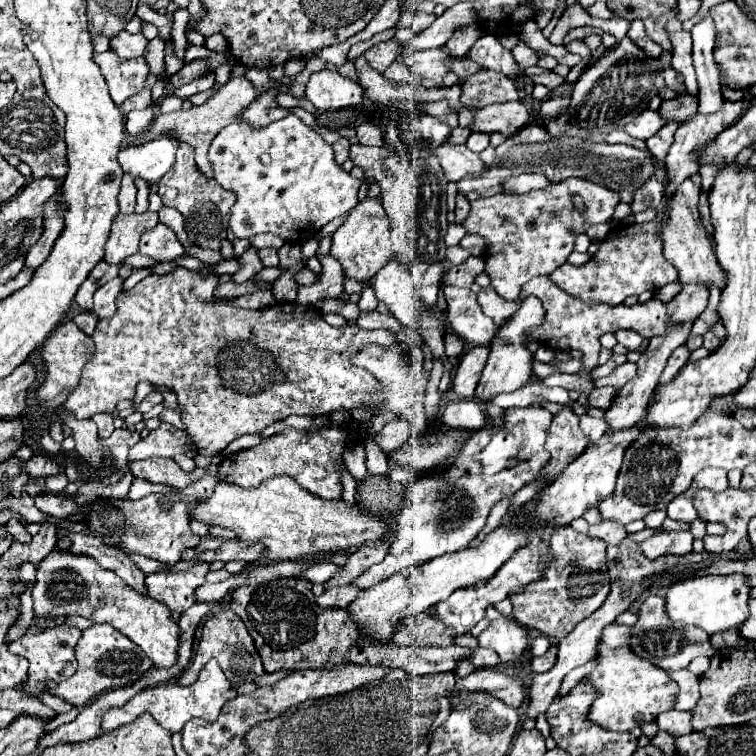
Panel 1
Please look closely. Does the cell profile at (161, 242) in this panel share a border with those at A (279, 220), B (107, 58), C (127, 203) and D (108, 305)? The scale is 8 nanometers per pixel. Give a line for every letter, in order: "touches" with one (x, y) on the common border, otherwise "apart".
A: apart
B: apart
C: apart
D: apart

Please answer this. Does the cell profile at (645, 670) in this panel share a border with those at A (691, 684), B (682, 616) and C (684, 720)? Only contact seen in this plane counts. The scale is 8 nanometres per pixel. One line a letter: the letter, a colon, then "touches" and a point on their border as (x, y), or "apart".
A: touches (678, 688)
B: apart
C: touches (663, 712)

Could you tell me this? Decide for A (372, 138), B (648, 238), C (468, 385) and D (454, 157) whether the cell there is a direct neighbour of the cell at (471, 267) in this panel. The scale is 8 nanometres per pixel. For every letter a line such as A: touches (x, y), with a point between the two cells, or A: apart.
A: apart
B: apart
C: apart
D: apart

